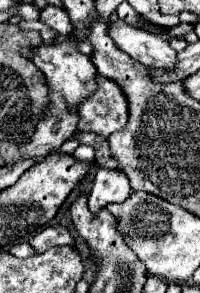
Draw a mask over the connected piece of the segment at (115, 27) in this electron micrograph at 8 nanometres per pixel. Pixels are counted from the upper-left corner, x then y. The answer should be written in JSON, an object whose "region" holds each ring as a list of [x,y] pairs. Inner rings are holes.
{"region":[[[122,20],[110,24],[108,32],[116,46],[128,52],[134,60],[160,70],[176,68],[176,52],[166,40],[152,36],[142,28],[134,28]]]}

